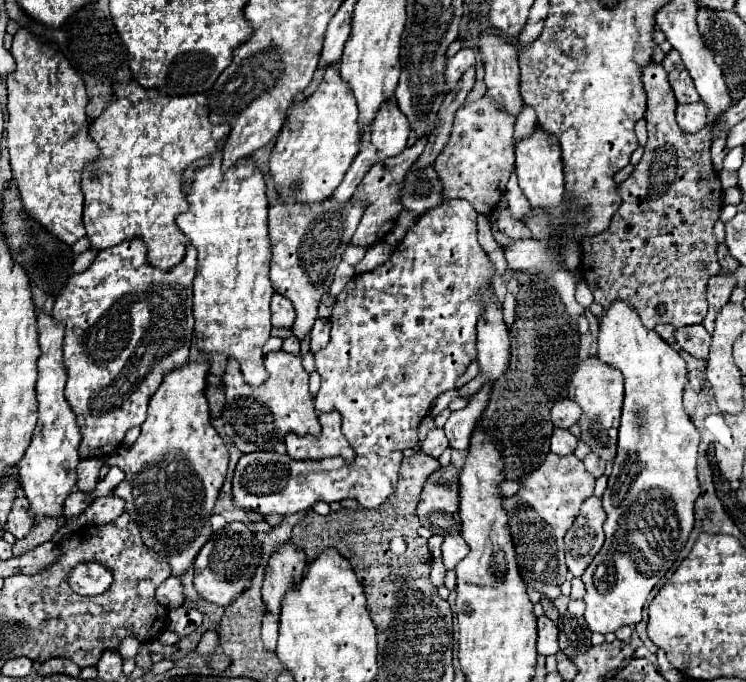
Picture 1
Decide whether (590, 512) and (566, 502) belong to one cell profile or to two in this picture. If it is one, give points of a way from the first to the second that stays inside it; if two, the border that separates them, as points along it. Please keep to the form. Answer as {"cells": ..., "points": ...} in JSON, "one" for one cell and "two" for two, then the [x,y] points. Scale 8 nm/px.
{"cells":"two","points":[[569,572],[565,561],[565,544],[563,539],[566,532],[572,527],[574,520],[578,517],[582,504],[593,495]]}

